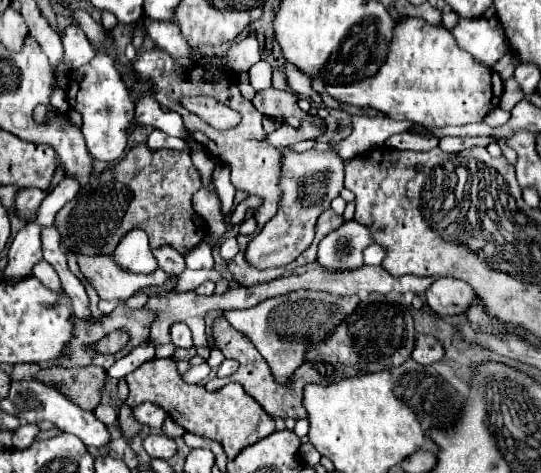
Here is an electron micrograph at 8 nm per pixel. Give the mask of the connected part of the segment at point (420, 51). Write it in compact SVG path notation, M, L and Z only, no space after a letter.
M406 17L394 29L388 59L378 71L378 77L358 81L358 85L326 85L326 93L342 103L380 109L396 121L444 127L482 121L500 103L502 79L494 69L458 49L454 37L442 25Z

